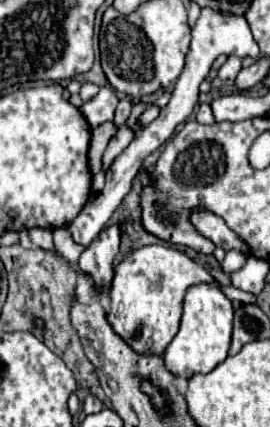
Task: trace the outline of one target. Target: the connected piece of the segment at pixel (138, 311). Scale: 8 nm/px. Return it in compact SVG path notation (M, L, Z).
M164 245L140 247L114 269L108 321L136 353L162 355L178 331L182 299L188 287L200 283L214 283L214 277L186 253Z

